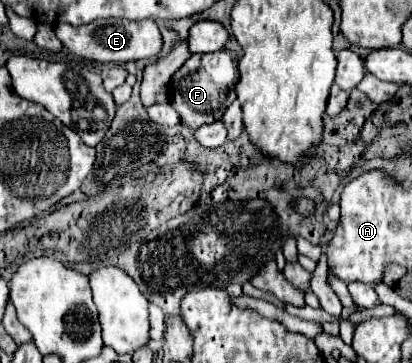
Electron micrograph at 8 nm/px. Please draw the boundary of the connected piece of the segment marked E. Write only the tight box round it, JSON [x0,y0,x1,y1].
[55,20,163,62]

